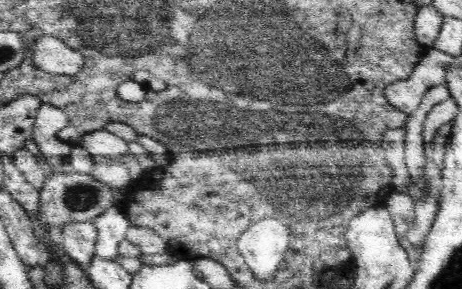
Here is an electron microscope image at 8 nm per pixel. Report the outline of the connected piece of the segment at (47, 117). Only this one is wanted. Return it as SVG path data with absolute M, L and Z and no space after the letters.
M43 103L36 112L32 137L39 151L47 159L46 162L54 168L62 169L64 157L70 156L73 149L57 137L57 133L68 123L68 116L54 105Z

